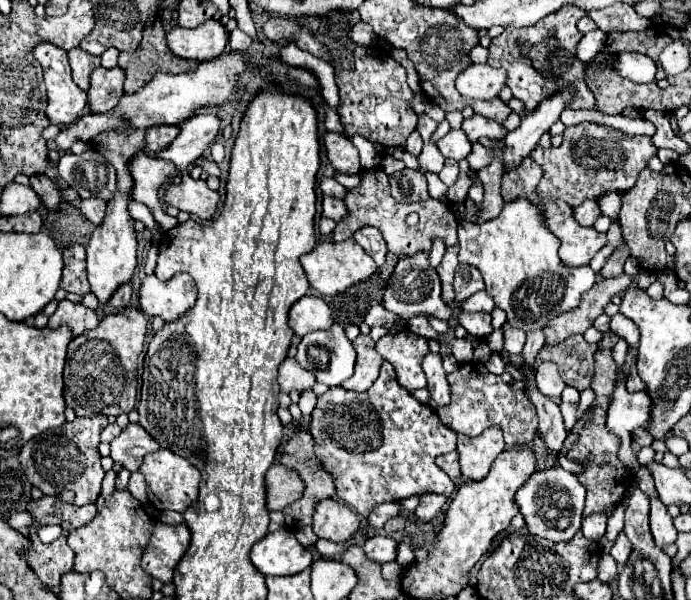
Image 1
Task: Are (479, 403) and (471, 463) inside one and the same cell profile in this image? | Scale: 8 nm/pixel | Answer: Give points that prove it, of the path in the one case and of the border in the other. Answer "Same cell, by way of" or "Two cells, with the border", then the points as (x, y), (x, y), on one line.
Two cells, with the border (457, 434), (479, 437), (486, 429), (498, 426), (503, 431), (503, 438), (507, 448)

